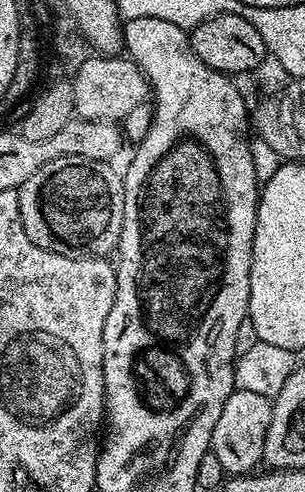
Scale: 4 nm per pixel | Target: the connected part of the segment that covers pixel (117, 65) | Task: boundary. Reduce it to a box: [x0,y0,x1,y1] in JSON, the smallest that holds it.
[72,57,150,123]

